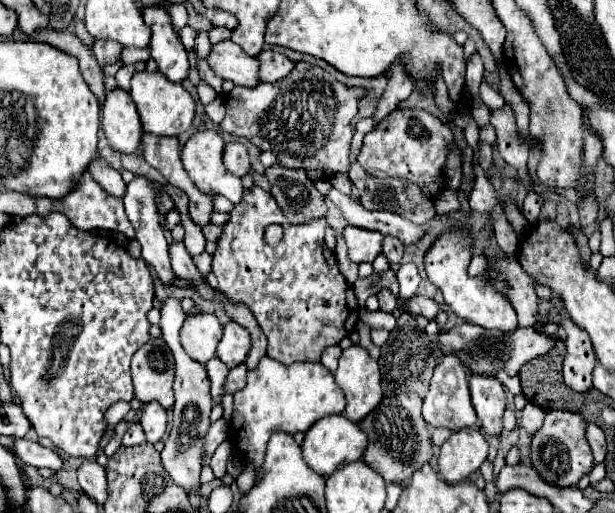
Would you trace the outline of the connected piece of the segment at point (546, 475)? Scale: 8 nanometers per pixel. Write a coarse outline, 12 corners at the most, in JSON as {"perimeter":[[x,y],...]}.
{"perimeter":[[548,411],[532,435],[544,481],[578,485],[594,467],[586,421]]}

